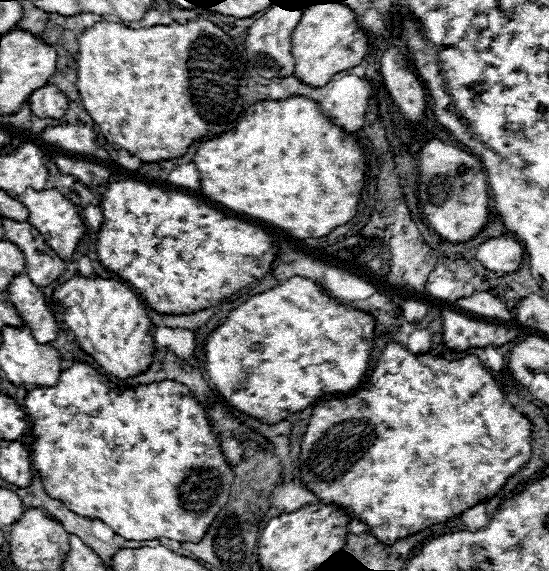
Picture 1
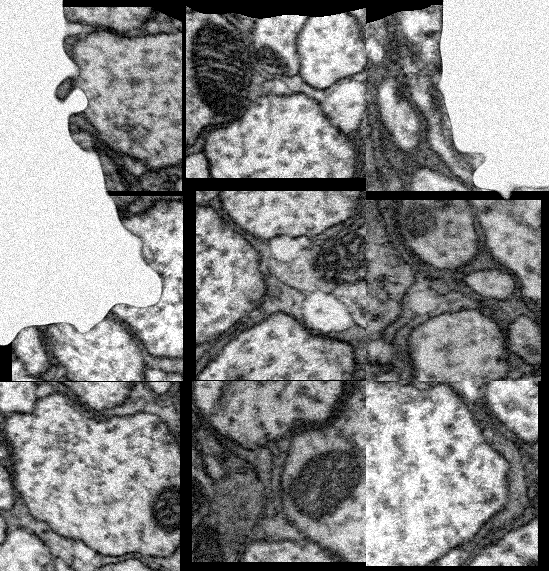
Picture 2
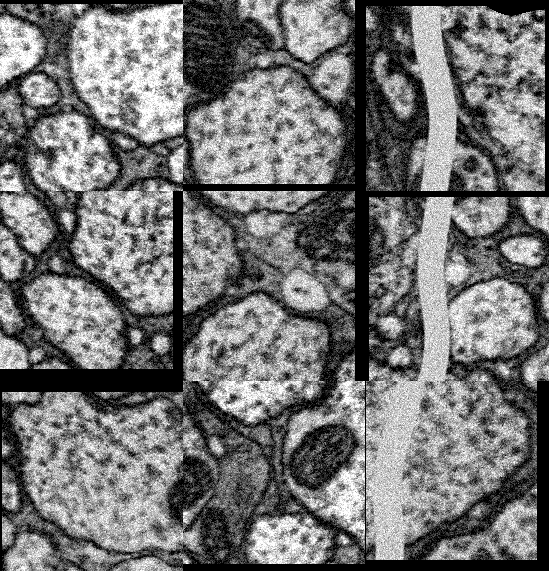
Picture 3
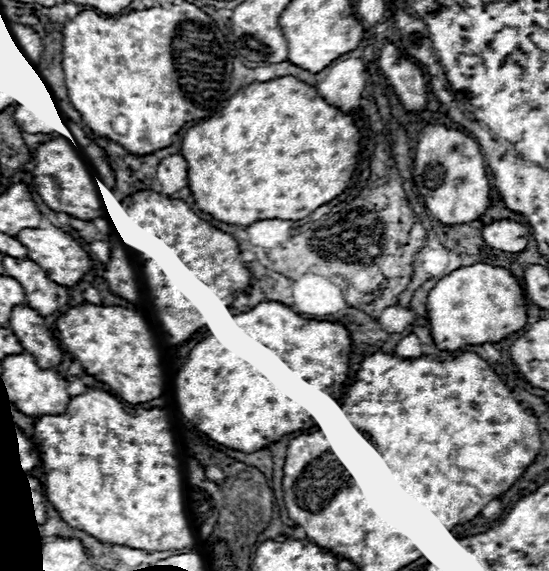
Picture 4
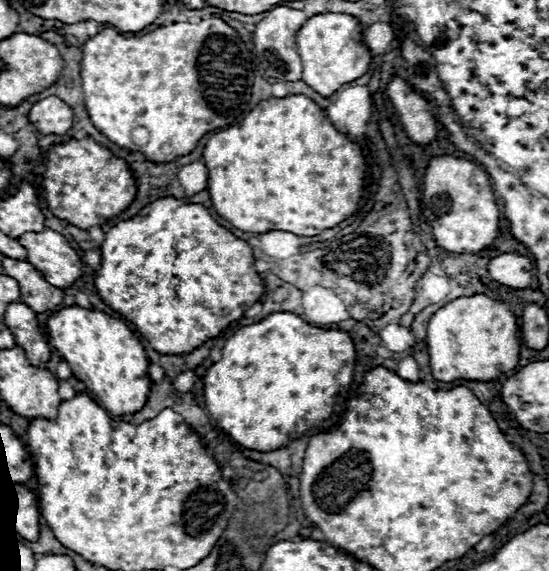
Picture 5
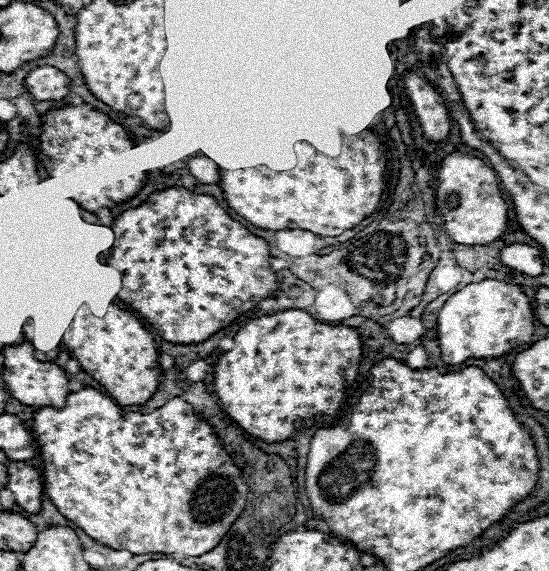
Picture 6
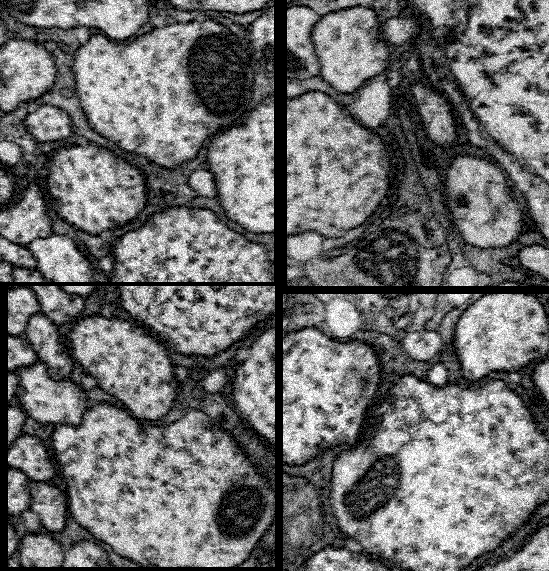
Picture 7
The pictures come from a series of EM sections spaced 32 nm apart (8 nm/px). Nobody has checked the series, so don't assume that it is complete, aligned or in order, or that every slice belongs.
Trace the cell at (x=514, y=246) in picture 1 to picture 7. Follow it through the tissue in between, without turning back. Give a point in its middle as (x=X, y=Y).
(x=541, y=260)

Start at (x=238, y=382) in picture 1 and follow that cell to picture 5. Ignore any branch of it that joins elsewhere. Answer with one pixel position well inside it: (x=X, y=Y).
(x=279, y=377)

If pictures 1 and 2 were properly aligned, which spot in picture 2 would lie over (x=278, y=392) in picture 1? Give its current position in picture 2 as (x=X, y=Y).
(x=255, y=418)

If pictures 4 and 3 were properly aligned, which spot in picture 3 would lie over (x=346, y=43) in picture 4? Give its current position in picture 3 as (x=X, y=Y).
(x=337, y=38)

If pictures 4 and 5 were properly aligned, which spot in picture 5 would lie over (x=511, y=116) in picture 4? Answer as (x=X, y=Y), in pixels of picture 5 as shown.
(x=519, y=148)

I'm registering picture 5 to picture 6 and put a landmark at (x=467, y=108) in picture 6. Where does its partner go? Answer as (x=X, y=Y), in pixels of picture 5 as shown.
(x=458, y=113)

